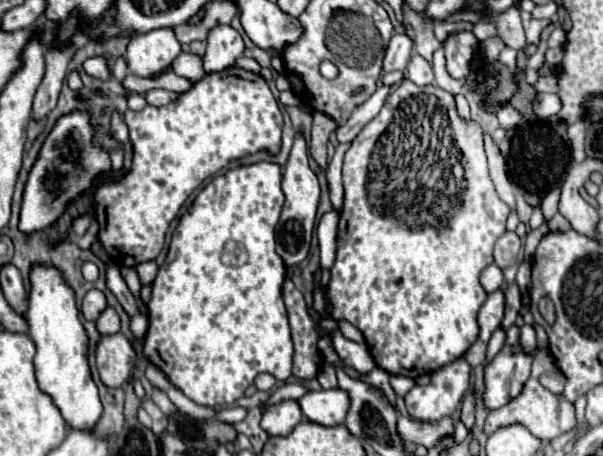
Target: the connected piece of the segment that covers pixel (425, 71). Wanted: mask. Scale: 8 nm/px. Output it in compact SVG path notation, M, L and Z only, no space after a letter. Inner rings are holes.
M417 53L411 57L407 71L409 71L409 79L411 79L415 85L431 85L431 83L435 81L431 65L429 65L421 55L417 55Z

